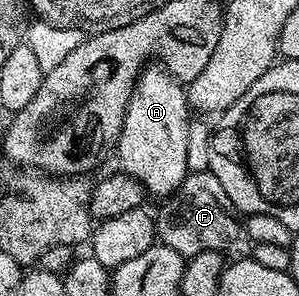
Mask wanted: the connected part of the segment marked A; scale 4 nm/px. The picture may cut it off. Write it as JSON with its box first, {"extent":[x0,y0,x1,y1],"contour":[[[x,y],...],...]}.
{"extent":[115,66,190,198],"contour":[[[163,66],[145,67],[136,79],[132,97],[122,122],[122,134],[116,144],[115,155],[120,156],[119,167],[127,176],[132,176],[142,185],[149,197],[167,198],[188,177],[187,128],[190,121],[188,94],[185,85],[168,73]]]}

